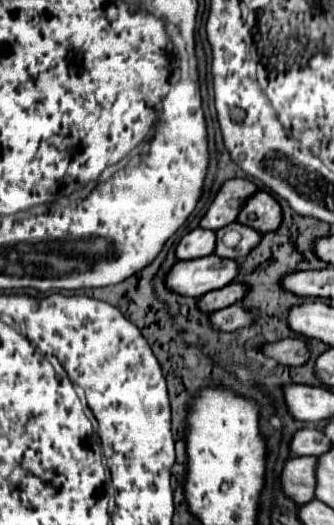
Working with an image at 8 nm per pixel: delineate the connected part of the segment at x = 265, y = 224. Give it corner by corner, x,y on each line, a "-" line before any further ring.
257,192
251,196
239,214
239,222
253,226
261,234
277,230
281,220
281,206
269,192

